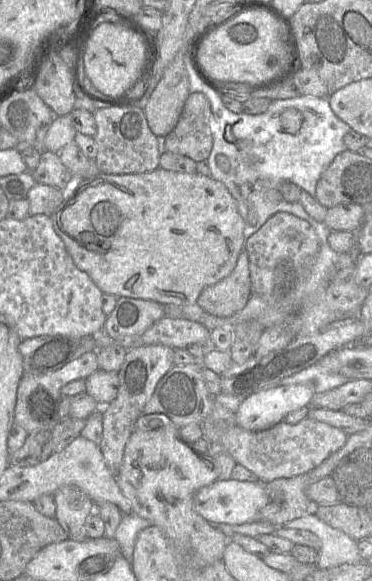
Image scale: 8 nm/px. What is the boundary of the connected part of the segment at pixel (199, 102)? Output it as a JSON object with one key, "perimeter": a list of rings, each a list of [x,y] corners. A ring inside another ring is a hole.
{"perimeter":[[[190,93],[173,131],[165,136],[165,150],[187,156],[195,162],[206,161],[213,147],[213,137],[210,129],[211,105],[205,94]]]}

